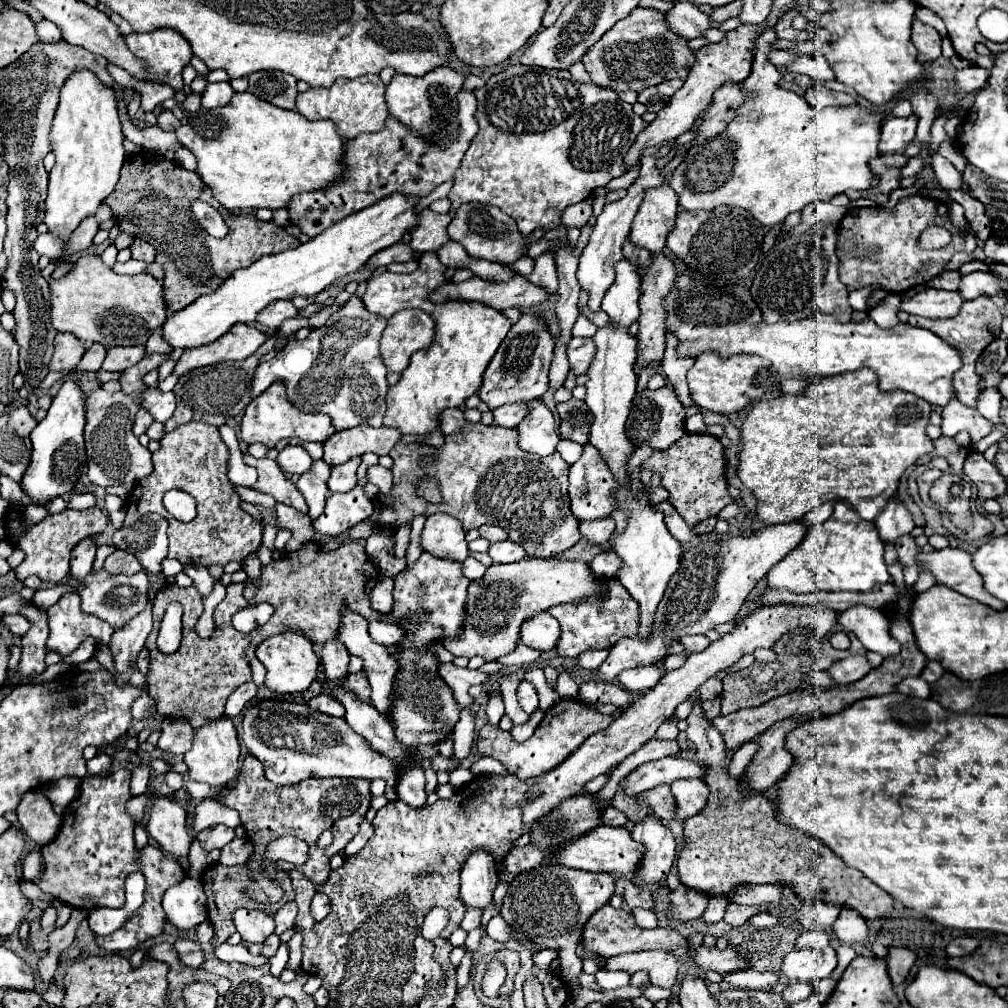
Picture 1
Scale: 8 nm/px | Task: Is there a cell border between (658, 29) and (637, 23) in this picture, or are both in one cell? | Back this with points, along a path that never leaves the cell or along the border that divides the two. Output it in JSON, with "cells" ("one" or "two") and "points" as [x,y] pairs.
{"cells":"one","points":[[647,33]]}

